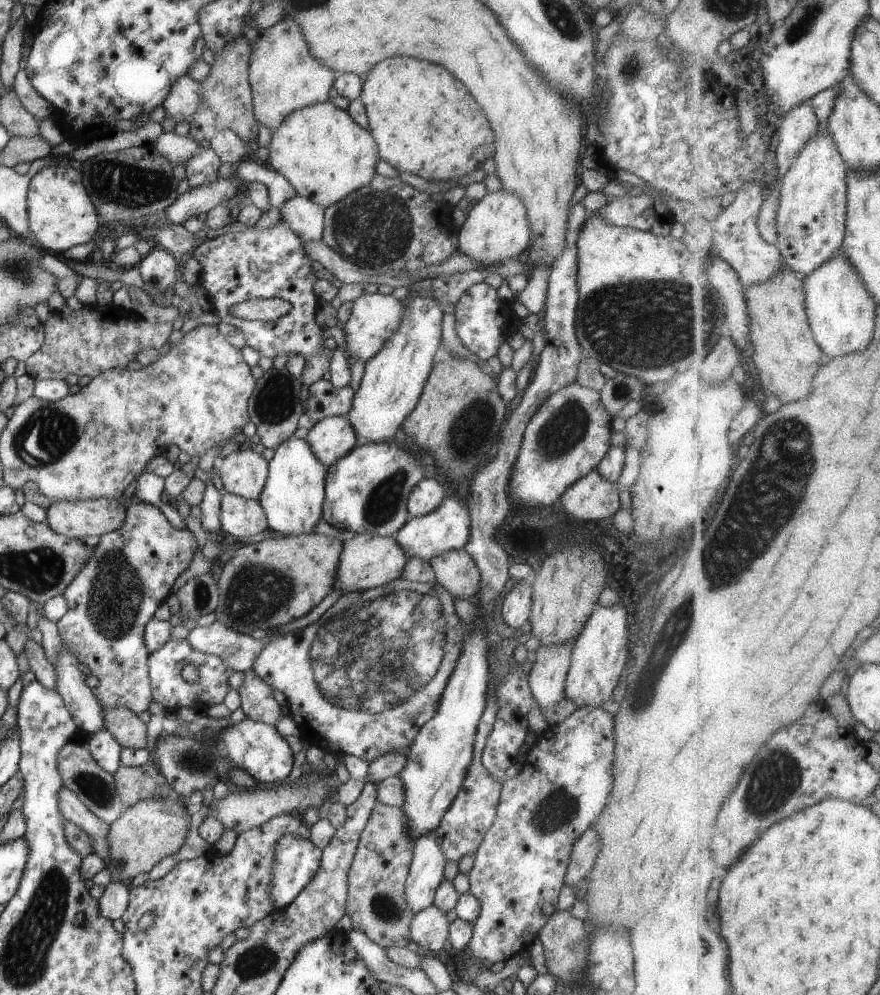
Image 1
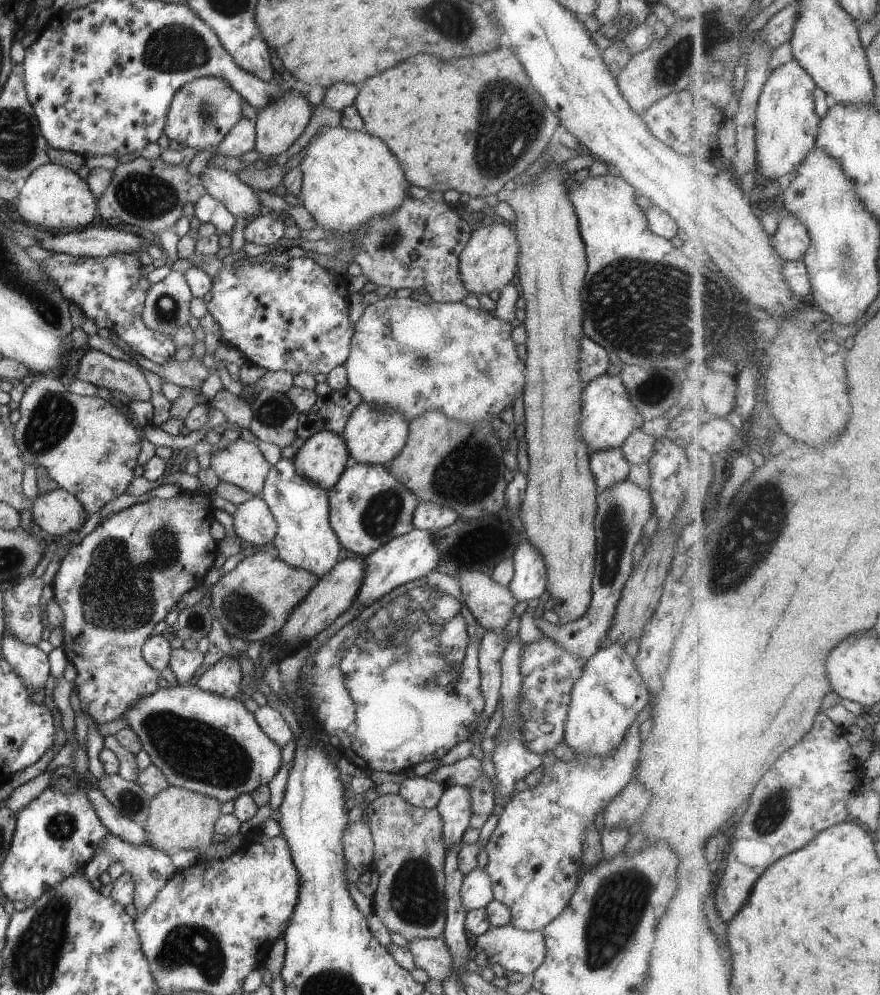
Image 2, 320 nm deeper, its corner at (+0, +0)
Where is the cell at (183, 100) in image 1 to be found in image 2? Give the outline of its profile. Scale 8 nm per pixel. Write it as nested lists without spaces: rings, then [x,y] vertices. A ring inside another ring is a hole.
[[[206,76],[187,81],[173,95],[166,114],[163,134],[182,146],[216,147],[229,129],[241,118],[245,100],[222,78]]]

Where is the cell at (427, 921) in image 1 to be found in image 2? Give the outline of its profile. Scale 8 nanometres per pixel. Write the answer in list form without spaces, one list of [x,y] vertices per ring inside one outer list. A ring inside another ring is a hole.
[[[473,867],[460,884],[459,896],[466,910],[484,907],[492,898],[492,884],[485,867]]]

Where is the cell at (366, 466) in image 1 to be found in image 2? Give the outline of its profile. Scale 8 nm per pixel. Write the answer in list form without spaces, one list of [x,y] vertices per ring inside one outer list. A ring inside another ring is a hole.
[[[350,462],[337,482],[328,490],[328,519],[340,546],[359,557],[367,556],[387,541],[408,533],[413,526],[411,515],[418,500],[382,465]]]

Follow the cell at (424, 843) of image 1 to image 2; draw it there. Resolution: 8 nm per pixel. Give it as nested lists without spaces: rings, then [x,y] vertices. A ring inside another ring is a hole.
[[[465,785],[445,786],[435,808],[442,820],[444,851],[461,841],[472,811],[470,788]]]

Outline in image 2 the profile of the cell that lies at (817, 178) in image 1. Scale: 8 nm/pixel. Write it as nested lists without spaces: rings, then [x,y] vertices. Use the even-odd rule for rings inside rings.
[[[784,213],[773,240],[785,262],[803,259],[812,243],[808,228],[795,215],[787,213]]]

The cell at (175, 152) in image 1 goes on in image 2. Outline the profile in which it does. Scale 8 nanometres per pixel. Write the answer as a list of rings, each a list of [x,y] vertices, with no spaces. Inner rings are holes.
[[[212,160],[209,168],[203,168],[198,175],[204,186],[204,192],[220,200],[235,217],[245,217],[252,221],[260,214],[260,200],[256,192],[243,184],[235,173],[219,169],[217,160]]]

